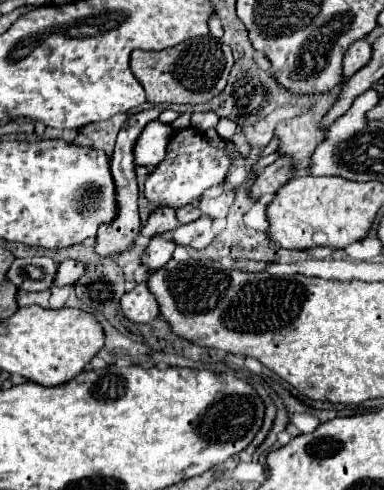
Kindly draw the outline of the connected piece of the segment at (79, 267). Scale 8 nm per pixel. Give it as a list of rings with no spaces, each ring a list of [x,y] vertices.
[[[64,260],[60,266],[58,266],[58,272],[56,272],[56,278],[54,278],[54,286],[62,288],[62,286],[72,286],[78,282],[78,278],[84,274],[84,264],[82,262],[76,262],[76,260]]]

